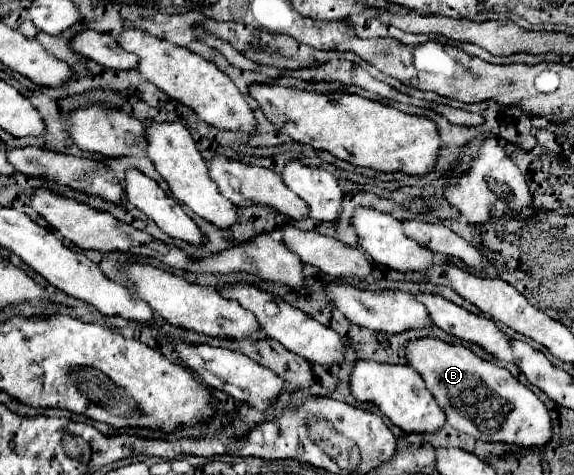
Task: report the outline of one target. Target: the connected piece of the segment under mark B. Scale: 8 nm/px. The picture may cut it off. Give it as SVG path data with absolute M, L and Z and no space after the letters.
M433 337L407 343L407 359L449 415L447 425L457 431L487 443L515 443L527 451L543 449L551 441L553 423L545 403L493 361L479 359L463 345L449 345Z

